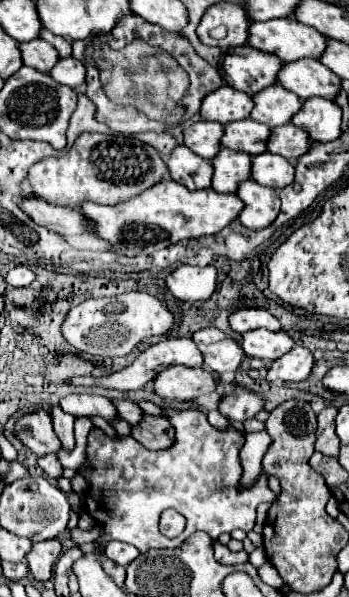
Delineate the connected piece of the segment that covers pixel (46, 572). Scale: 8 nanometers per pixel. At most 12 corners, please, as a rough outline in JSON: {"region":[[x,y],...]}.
{"region":[[57,539],[35,543],[27,565],[37,581],[49,581],[63,553]]}

